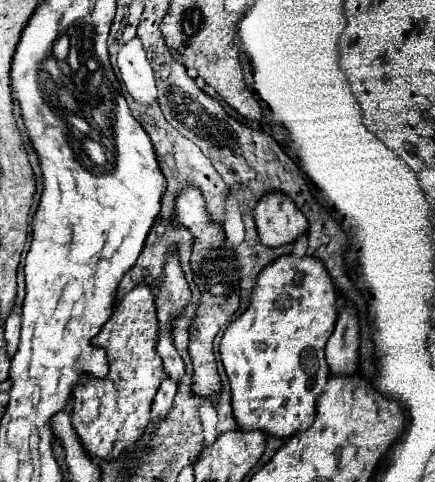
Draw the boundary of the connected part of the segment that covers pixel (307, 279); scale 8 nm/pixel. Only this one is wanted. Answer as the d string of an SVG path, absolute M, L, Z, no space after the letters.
M284 254L280 258L276 258L272 264L268 264L256 278L256 284L250 292L250 304L246 308L246 312L234 320L228 330L224 332L222 340L220 340L220 358L222 358L222 364L224 364L224 370L226 370L226 376L228 376L228 382L230 382L230 394L232 394L232 410L234 410L234 418L238 422L238 426L242 430L264 430L272 436L292 436L294 432L306 428L312 424L314 420L314 400L318 394L322 394L322 388L328 380L328 374L330 374L330 368L326 364L326 358L324 358L324 346L334 330L334 324L336 324L336 314L338 314L338 306L336 306L336 286L334 282L330 280L324 264L318 260L318 258L312 258L312 256L294 256L294 254Z

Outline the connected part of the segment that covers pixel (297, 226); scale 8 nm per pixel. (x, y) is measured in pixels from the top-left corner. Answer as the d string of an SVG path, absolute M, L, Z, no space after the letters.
M266 192L258 198L254 222L258 236L266 246L290 244L298 238L298 234L306 232L306 218L290 196L282 192Z

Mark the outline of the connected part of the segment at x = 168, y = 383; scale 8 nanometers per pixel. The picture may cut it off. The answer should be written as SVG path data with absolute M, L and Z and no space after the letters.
M166 378L160 384L160 388L154 396L154 402L152 402L152 416L156 422L160 422L164 416L168 416L168 412L172 410L172 404L174 404L174 396L176 396L176 382Z

